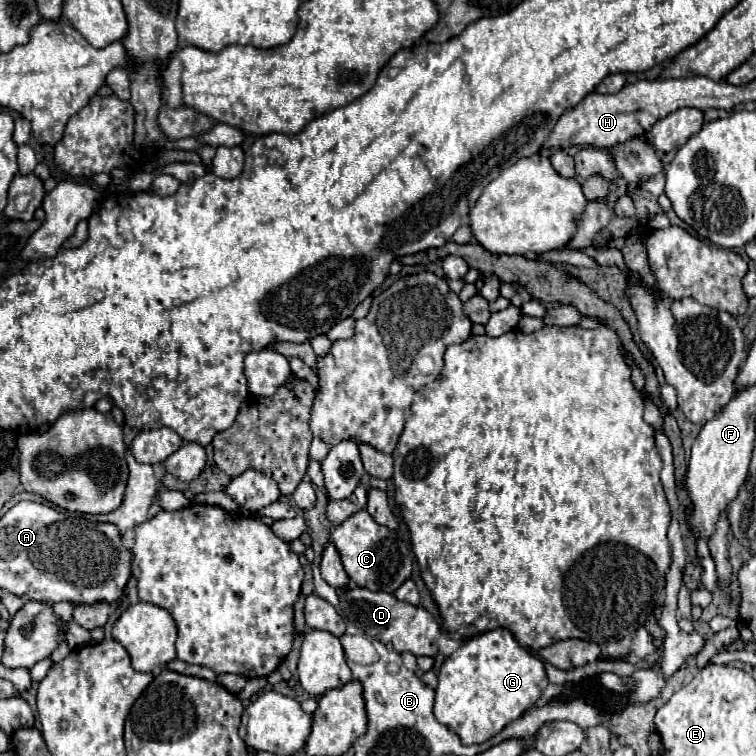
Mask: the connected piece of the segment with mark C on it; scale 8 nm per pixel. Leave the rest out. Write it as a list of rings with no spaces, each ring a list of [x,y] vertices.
[[[366,510],[356,512],[346,522],[336,526],[330,540],[338,548],[342,556],[342,564],[356,586],[362,586],[368,590],[394,592],[412,574],[412,552],[408,544],[394,530],[376,524]]]

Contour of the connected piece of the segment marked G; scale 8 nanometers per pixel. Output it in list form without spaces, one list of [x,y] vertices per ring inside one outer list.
[[[498,628],[470,638],[442,662],[438,672],[438,686],[434,692],[434,716],[440,724],[454,730],[464,744],[480,744],[498,734],[506,724],[518,720],[526,708],[534,706],[548,684],[550,682],[544,662],[524,650],[516,642],[512,632],[508,632],[506,628]]]

